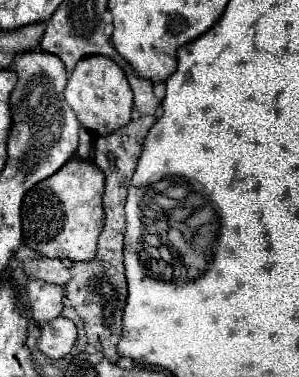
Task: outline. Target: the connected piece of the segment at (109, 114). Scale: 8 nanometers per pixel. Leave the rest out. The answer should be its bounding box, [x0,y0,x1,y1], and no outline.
[64,57,132,135]

